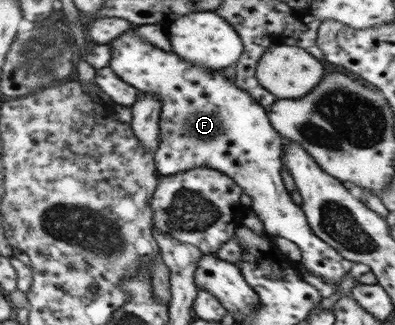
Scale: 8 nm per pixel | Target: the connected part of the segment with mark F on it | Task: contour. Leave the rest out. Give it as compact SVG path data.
M131 25L122 36L110 42L109 67L130 86L142 92L155 94L161 102L159 118L159 147L155 150L155 165L159 175L170 176L186 172L193 168L206 167L217 170L229 176L243 193L252 198L251 209L259 216L264 225L265 232L272 236L282 236L298 245L302 251L302 264L314 274L324 278L324 282L334 284L335 292L339 291L340 282L346 273L352 269L352 262L342 258L324 239L318 238L310 228L305 212L300 205L292 201L280 171L282 170L282 151L284 138L270 124L267 110L252 98L248 91L242 90L234 79L228 79L222 72L205 69L200 65L182 60L173 52L165 52L153 44L140 38L133 30L136 25Z

